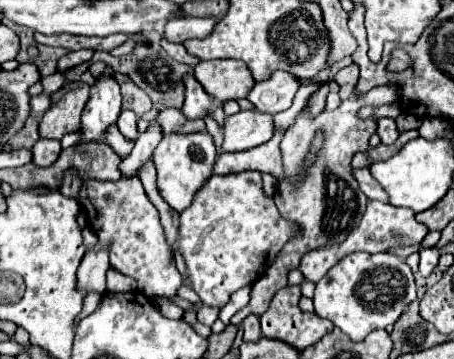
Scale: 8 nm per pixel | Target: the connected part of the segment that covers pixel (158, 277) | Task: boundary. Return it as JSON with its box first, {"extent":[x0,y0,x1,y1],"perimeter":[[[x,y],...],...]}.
{"extent":[81,178,183,298],"perimeter":[[[121,178],[117,182],[89,180],[81,188],[81,206],[87,212],[89,226],[97,232],[99,242],[111,244],[111,266],[131,276],[137,282],[137,290],[147,298],[173,298],[183,284],[181,274],[175,268],[171,248],[165,242],[159,212],[149,202],[143,186],[135,178]]]}

